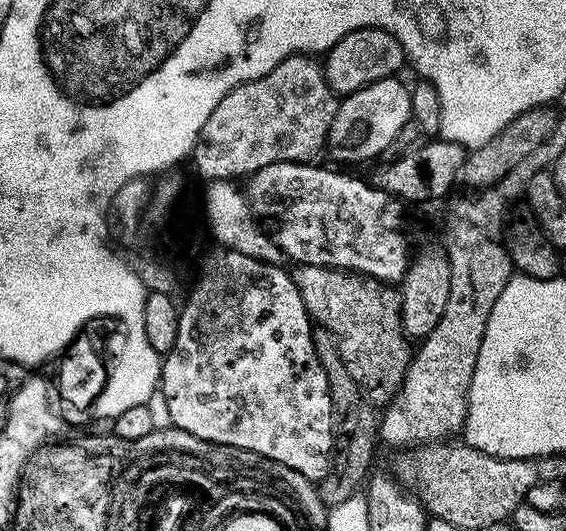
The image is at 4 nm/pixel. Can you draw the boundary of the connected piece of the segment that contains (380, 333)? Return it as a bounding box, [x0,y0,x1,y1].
[292,262,414,406]

